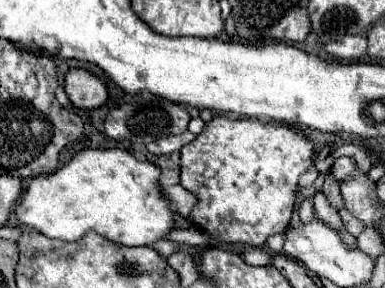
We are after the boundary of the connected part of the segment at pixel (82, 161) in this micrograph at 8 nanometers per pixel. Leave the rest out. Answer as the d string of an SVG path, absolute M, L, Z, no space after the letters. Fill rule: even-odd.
M120 148L82 150L54 174L46 174L30 180L20 204L16 206L16 218L20 224L30 226L52 240L76 242L86 232L96 232L108 238L110 242L122 246L152 246L156 240L164 238L168 230L174 228L172 206L166 198L160 196L158 178L160 178L158 166L150 162L142 162L126 150Z

